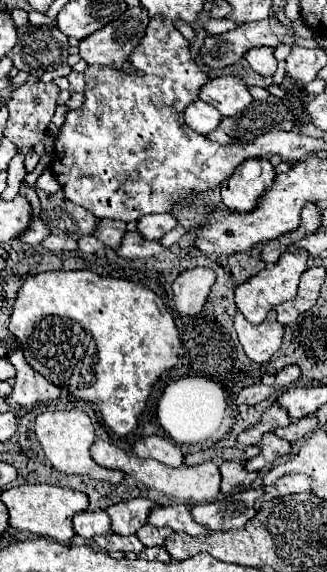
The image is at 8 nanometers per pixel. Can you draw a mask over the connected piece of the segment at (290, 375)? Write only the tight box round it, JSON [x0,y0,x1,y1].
[274,366,300,388]

